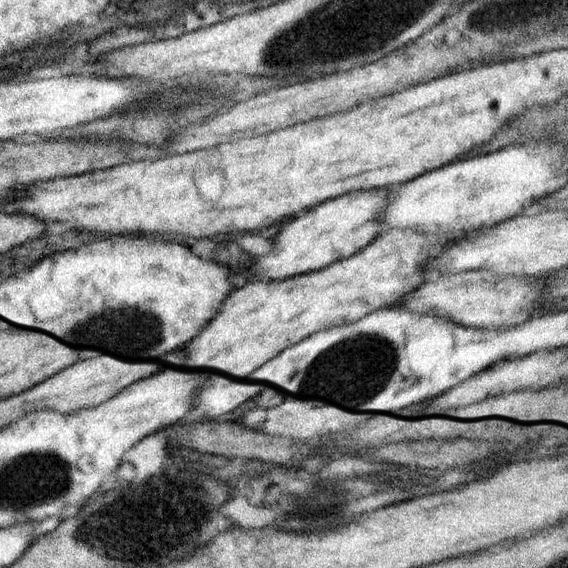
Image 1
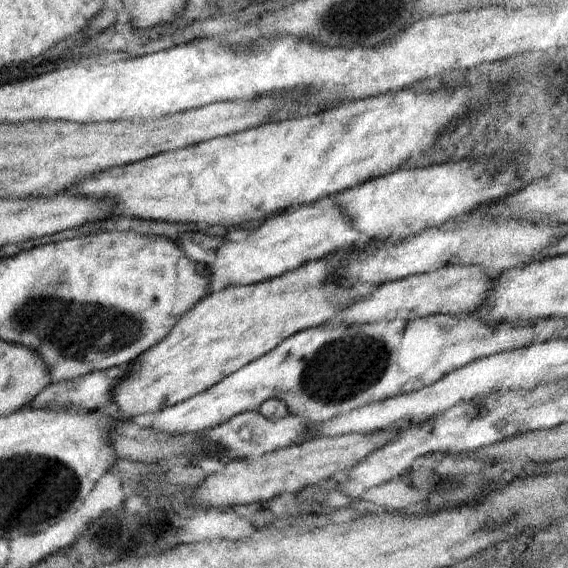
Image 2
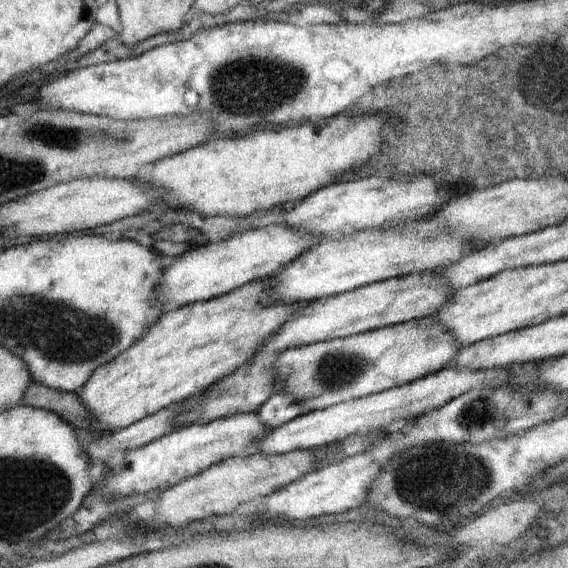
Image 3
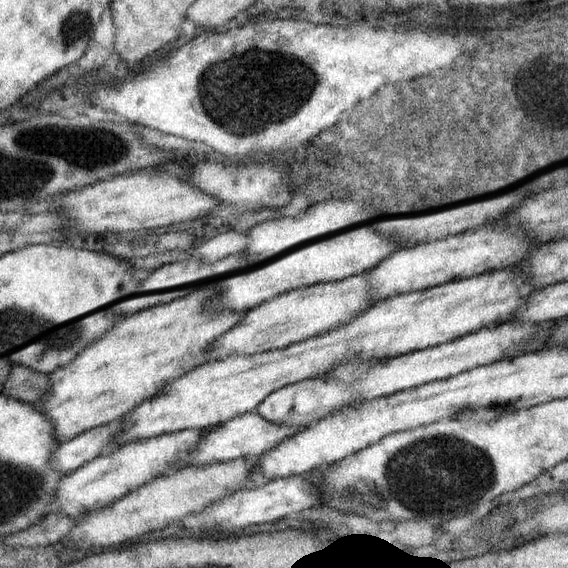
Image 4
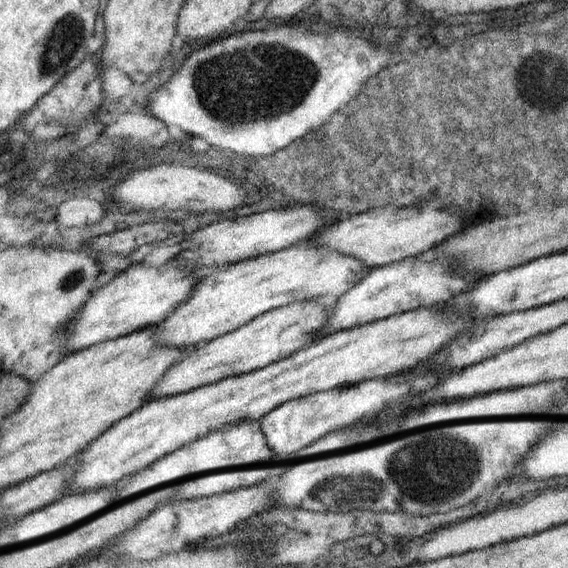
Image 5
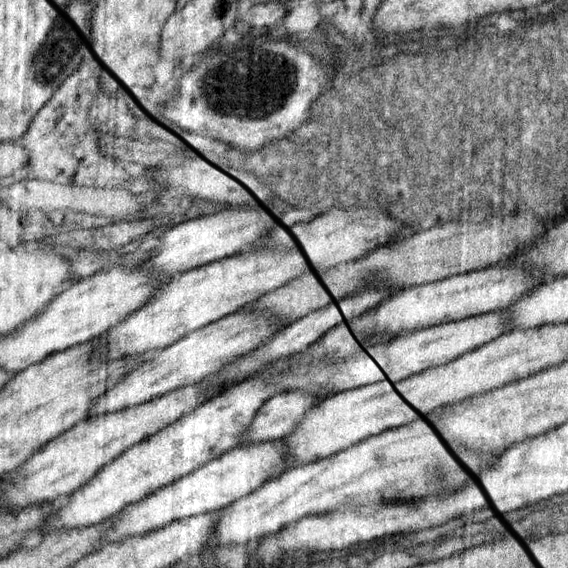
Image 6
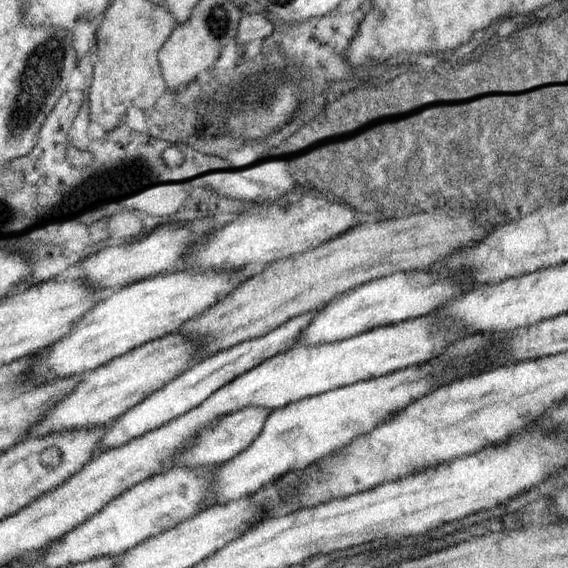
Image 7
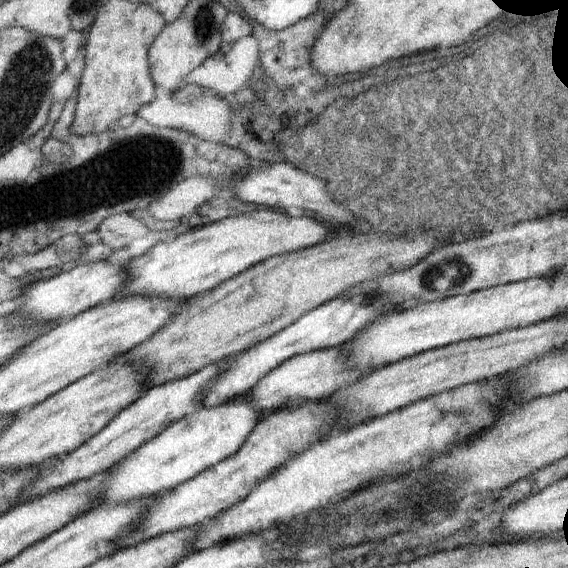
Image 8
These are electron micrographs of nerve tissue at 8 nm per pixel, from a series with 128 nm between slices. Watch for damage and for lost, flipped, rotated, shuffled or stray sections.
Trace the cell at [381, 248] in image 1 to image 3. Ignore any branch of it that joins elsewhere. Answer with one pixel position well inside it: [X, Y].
[192, 347]

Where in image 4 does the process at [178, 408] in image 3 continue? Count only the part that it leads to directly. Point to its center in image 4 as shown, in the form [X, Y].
[74, 453]

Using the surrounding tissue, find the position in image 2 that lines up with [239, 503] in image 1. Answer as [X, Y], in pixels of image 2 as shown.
[238, 511]

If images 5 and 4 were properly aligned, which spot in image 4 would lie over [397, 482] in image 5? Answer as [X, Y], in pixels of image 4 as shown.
[398, 490]

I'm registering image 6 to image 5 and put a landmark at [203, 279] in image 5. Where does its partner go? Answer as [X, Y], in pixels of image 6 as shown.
[207, 269]

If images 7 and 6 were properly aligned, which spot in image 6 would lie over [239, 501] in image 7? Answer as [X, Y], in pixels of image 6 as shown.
[246, 499]

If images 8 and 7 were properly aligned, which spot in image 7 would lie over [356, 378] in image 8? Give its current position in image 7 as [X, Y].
[355, 373]

